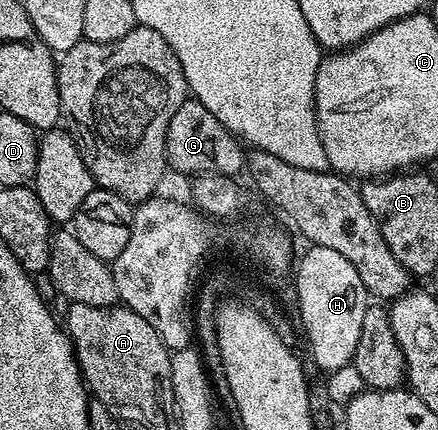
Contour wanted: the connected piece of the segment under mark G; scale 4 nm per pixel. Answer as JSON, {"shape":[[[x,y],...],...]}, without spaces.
{"shape":[[[194,97],[187,98],[186,101],[184,101],[182,105],[179,106],[177,113],[173,113],[173,121],[169,125],[169,133],[167,134],[167,161],[172,172],[180,171],[184,177],[200,175],[206,171],[216,171],[222,175],[229,175],[232,177],[238,176],[238,171],[240,170],[242,172],[245,167],[245,155],[243,151],[239,152],[239,147],[241,148],[240,140],[236,138],[236,136],[232,135],[231,132],[227,130],[225,125],[221,125],[221,121],[217,121],[217,117],[213,117],[213,113],[209,113],[209,109],[205,109],[205,105],[201,105],[198,99]]]}

